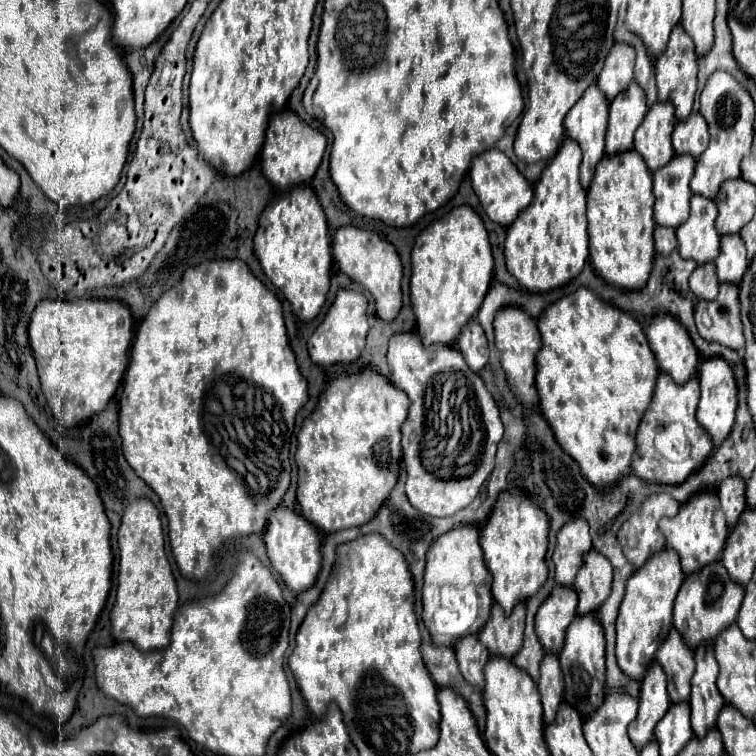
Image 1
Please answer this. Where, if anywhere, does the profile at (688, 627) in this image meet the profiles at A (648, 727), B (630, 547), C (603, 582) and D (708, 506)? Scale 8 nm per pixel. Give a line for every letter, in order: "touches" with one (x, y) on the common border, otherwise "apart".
A: apart
B: apart
C: apart
D: touches (703, 568)

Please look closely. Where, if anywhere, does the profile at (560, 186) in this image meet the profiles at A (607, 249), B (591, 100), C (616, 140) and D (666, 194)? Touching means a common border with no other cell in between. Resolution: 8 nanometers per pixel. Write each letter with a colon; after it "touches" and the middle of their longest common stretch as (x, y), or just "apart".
A: touches (587, 226)
B: touches (581, 160)
C: apart
D: apart

